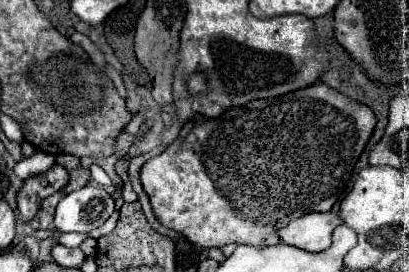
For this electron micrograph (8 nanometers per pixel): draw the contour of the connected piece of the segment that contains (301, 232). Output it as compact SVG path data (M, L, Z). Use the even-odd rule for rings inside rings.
M325 211L325 213L309 213L299 219L293 219L289 225L285 225L277 235L283 243L295 245L305 251L325 251L331 243L331 235L335 227L339 227L343 219L339 213Z

